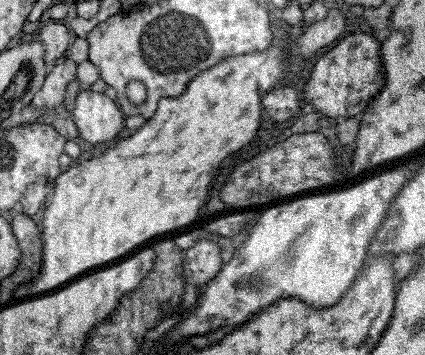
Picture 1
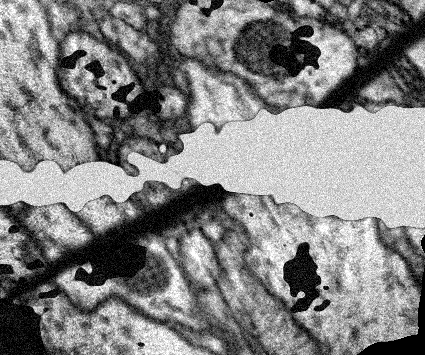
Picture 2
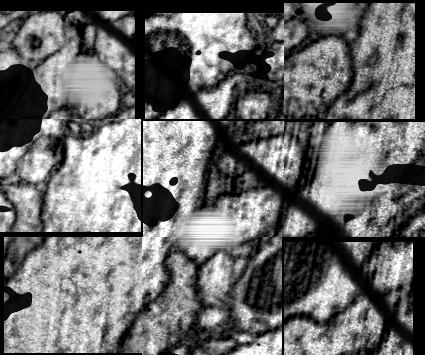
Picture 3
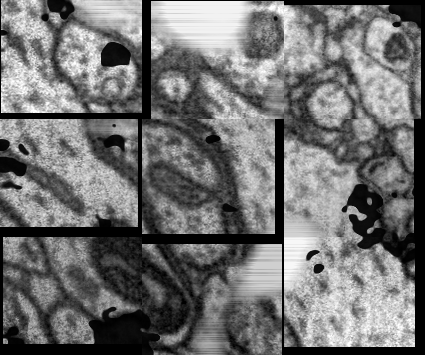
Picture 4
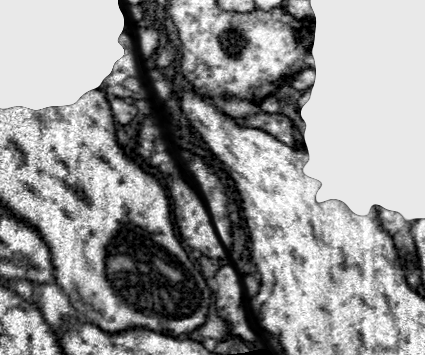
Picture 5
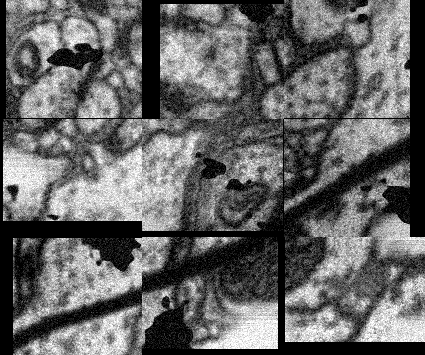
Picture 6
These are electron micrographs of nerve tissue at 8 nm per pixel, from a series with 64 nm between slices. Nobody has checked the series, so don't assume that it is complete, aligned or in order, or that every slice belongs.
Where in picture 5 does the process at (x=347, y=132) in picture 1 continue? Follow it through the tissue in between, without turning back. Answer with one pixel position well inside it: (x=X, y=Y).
(x=122, y=112)

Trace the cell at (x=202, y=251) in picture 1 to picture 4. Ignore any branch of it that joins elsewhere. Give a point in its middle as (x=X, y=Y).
(x=215, y=296)

